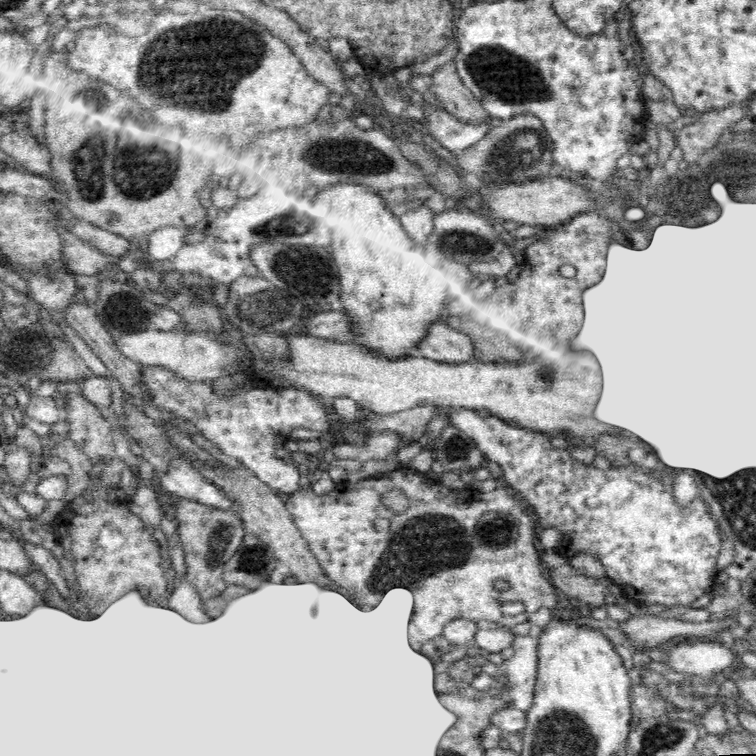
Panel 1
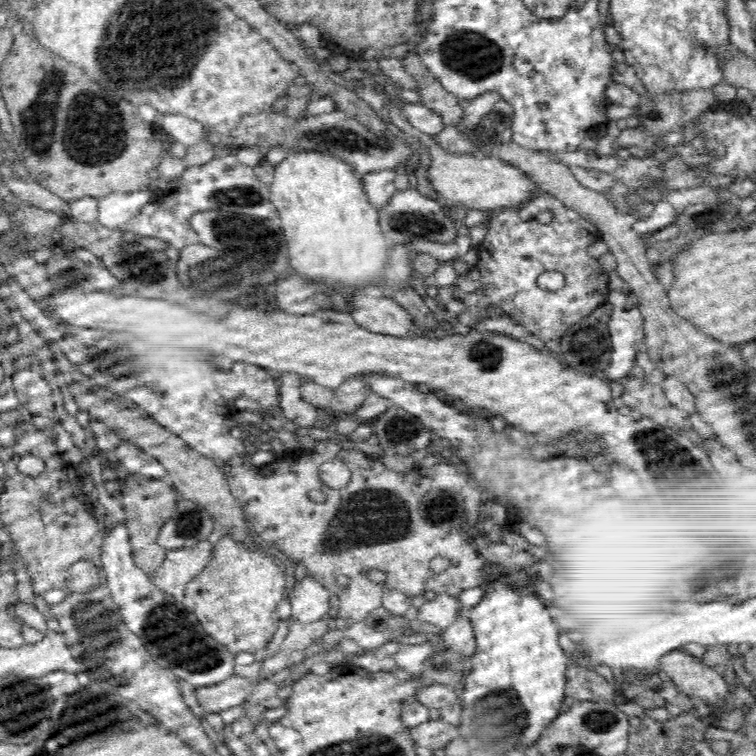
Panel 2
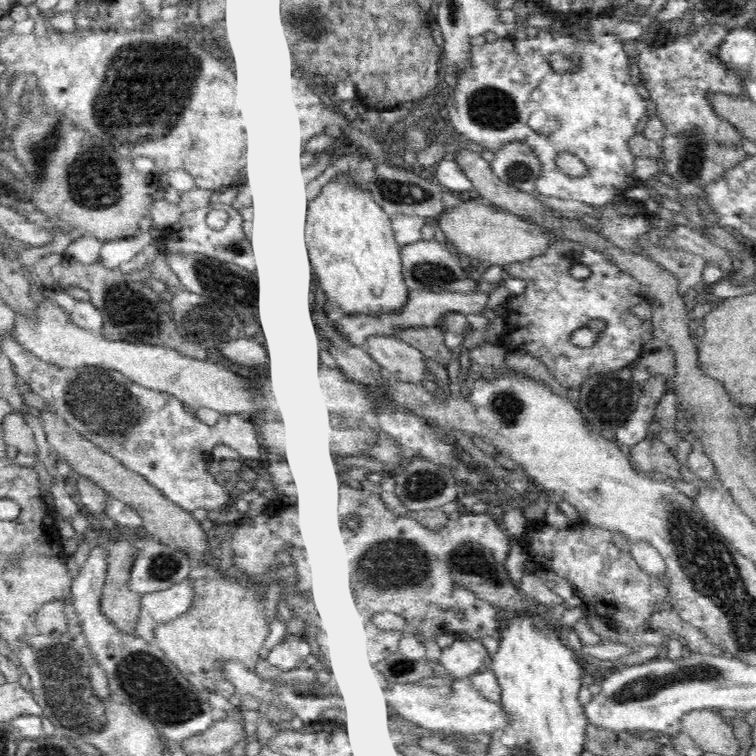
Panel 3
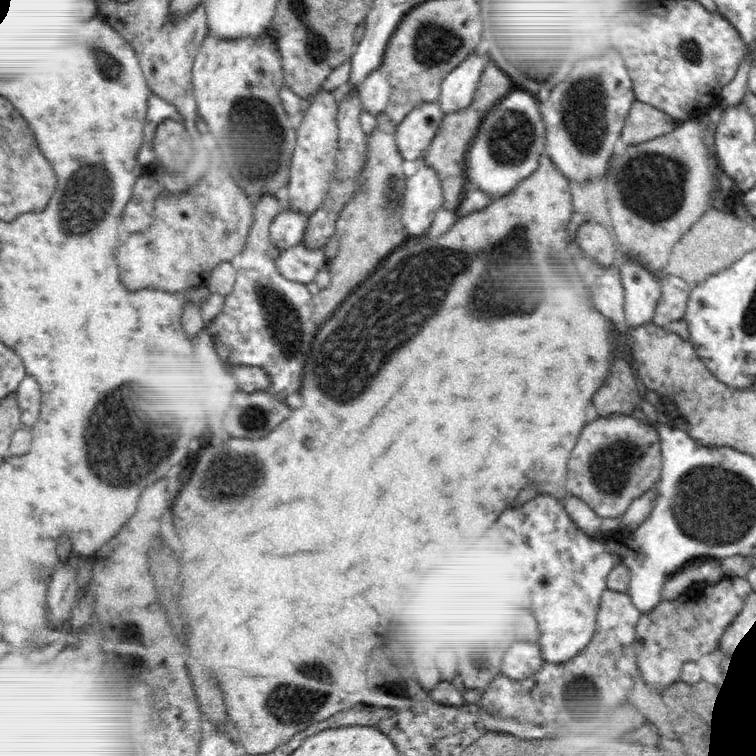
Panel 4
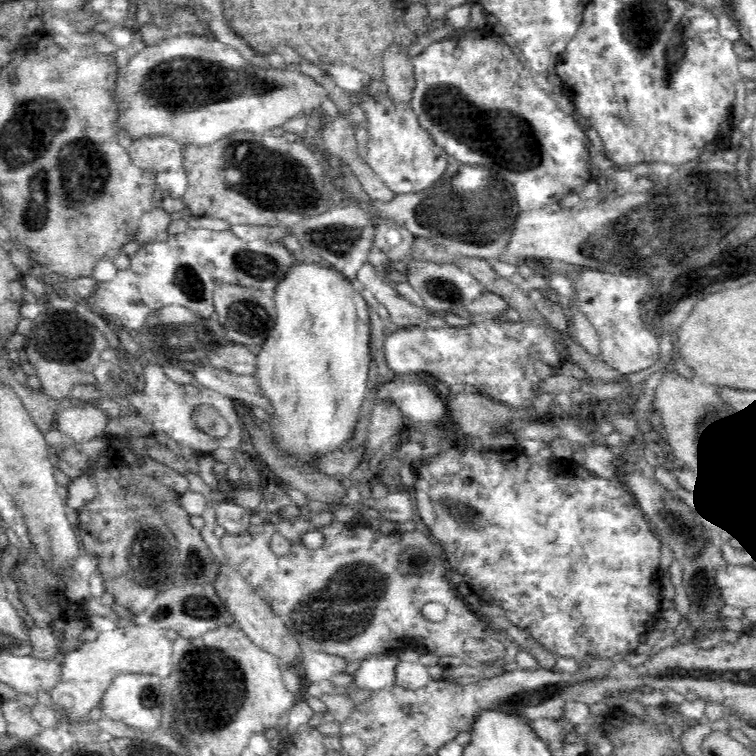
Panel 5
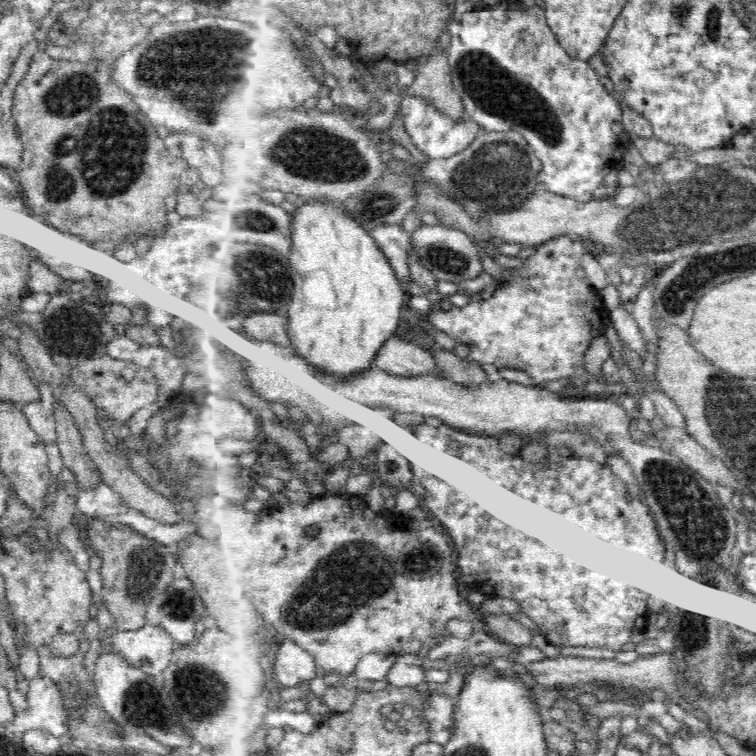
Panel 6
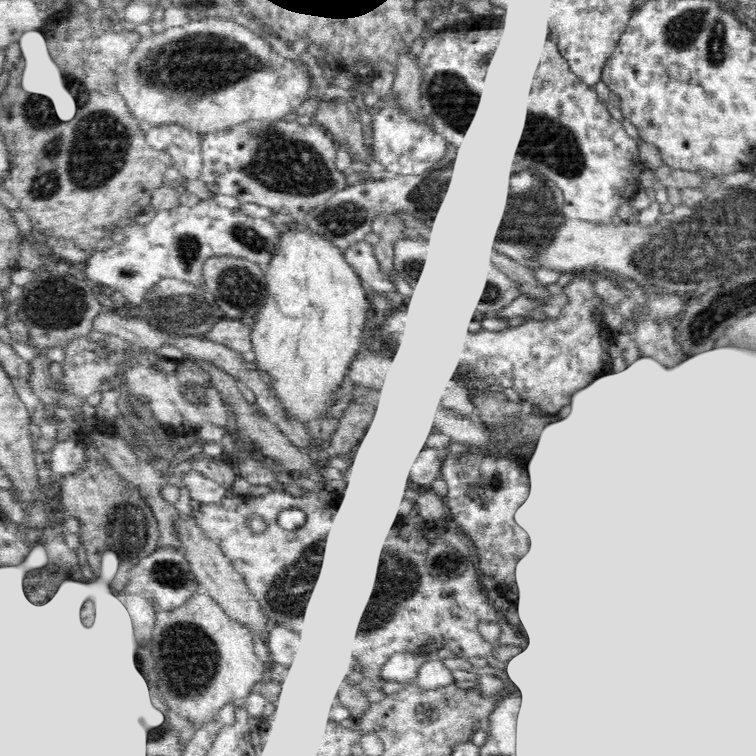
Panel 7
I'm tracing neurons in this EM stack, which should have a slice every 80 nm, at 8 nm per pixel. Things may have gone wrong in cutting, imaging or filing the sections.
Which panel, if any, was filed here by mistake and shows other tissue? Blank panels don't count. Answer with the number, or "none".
4

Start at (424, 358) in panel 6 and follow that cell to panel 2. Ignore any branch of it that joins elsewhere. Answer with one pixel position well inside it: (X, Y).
(383, 315)

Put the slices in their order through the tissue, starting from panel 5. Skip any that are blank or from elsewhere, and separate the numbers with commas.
5, 7, 6, 1, 2, 3

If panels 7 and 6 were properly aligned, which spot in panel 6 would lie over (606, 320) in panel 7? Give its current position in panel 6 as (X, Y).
(582, 290)

